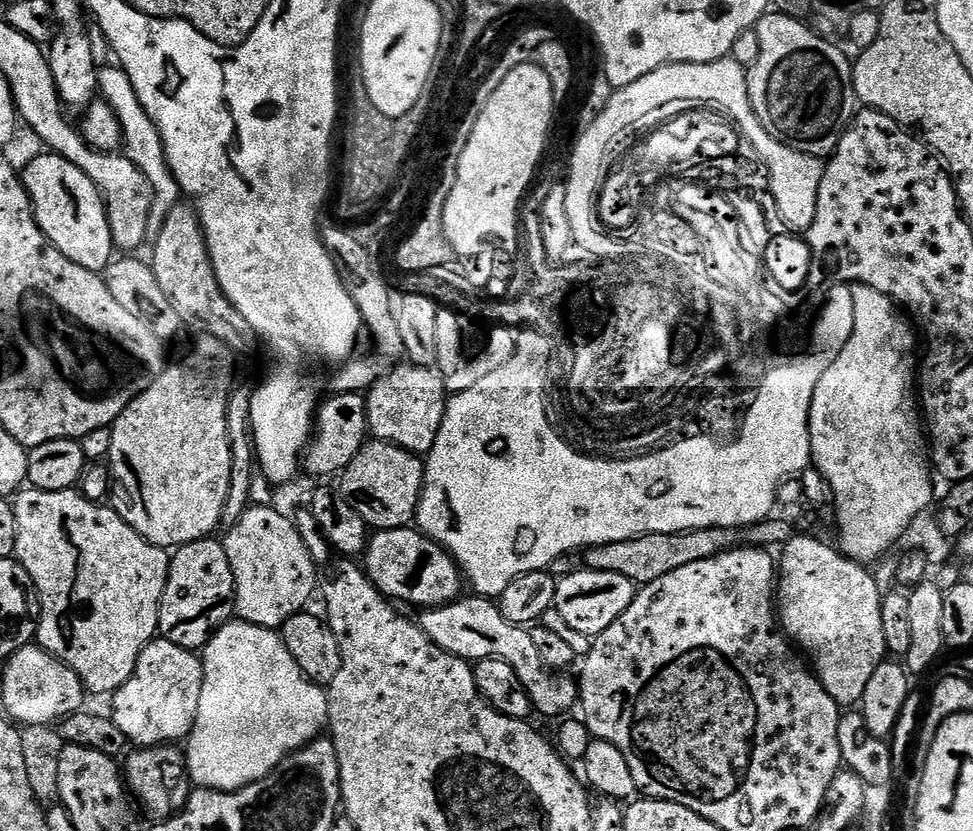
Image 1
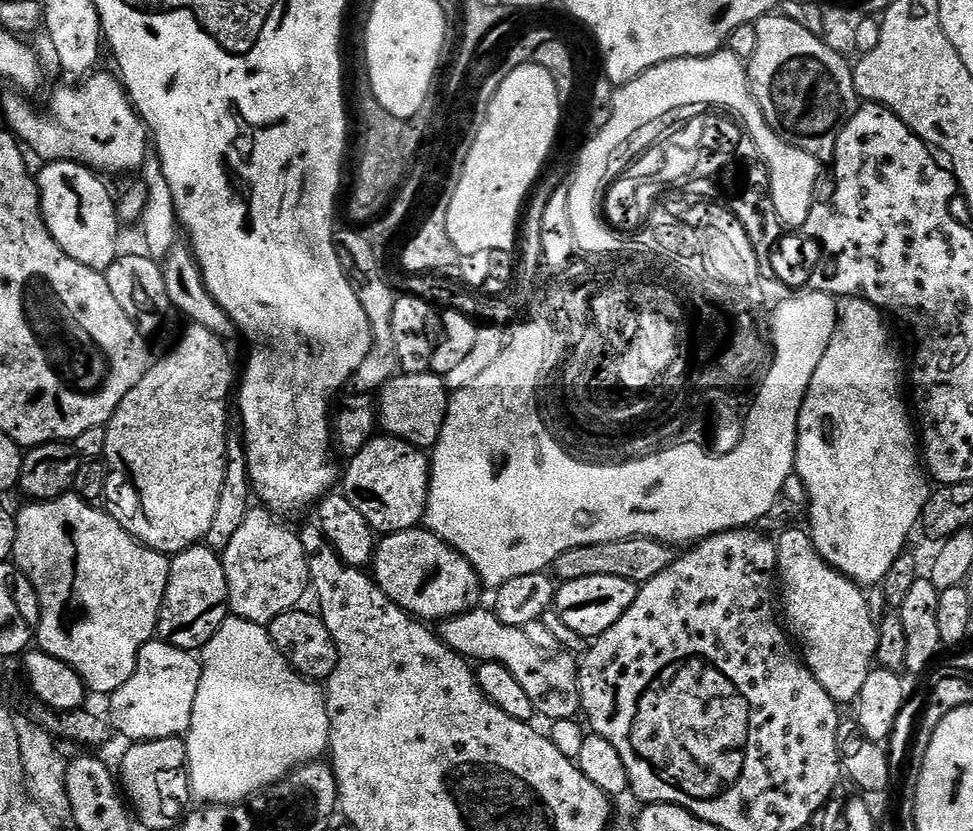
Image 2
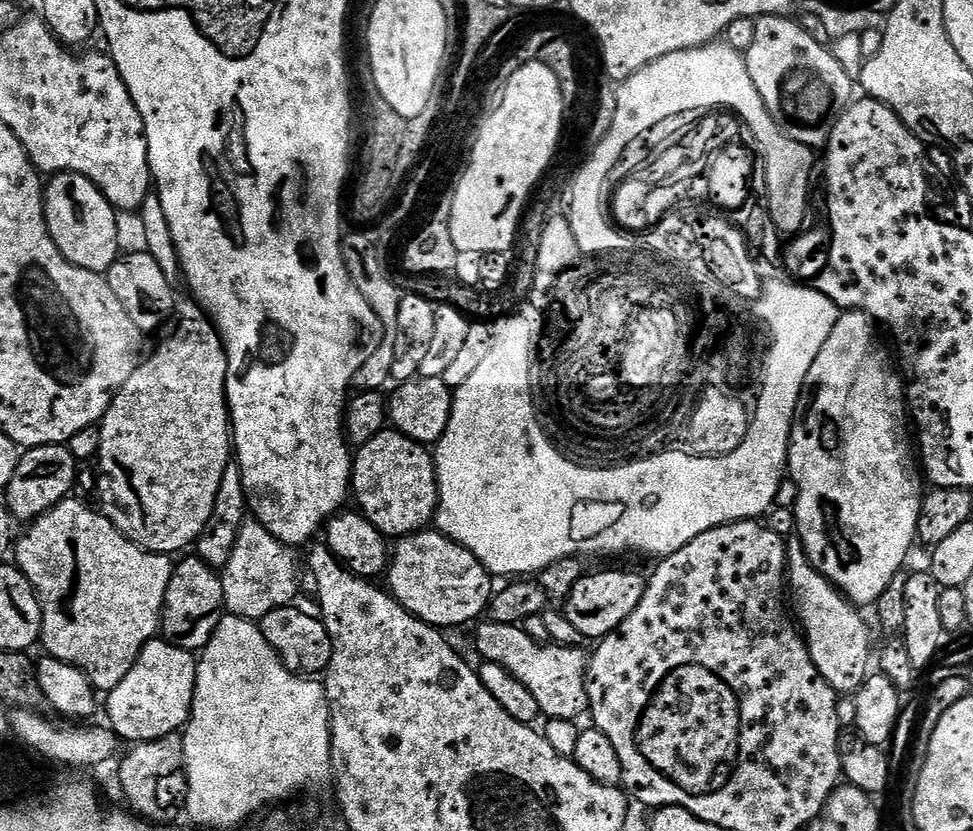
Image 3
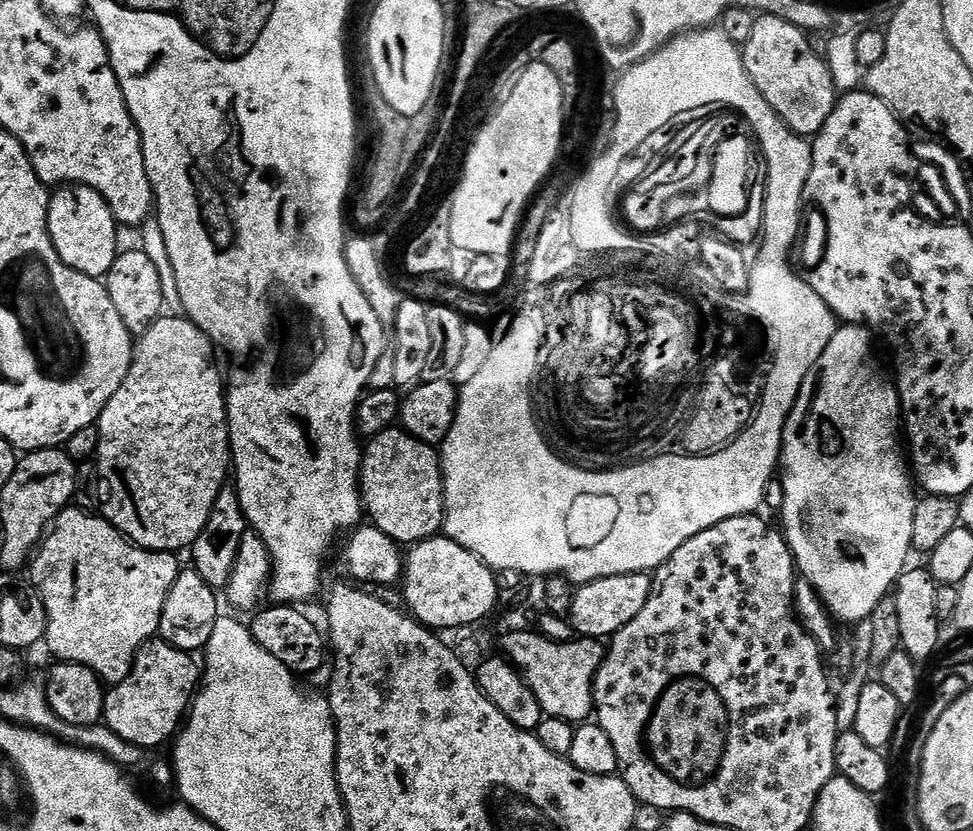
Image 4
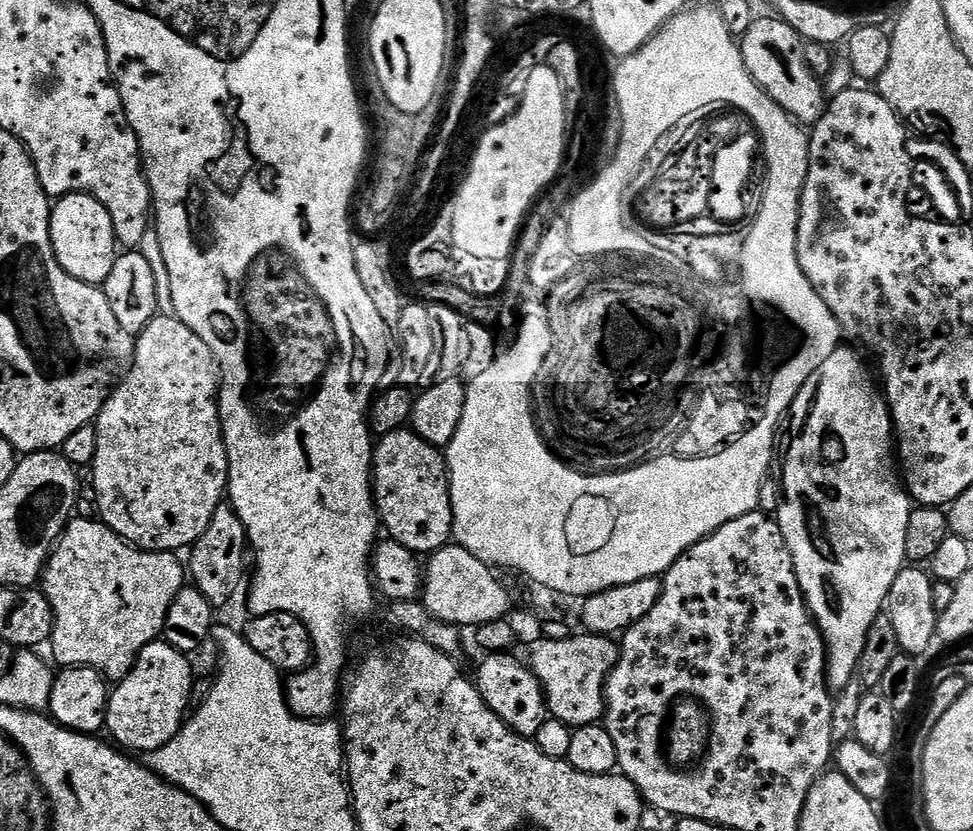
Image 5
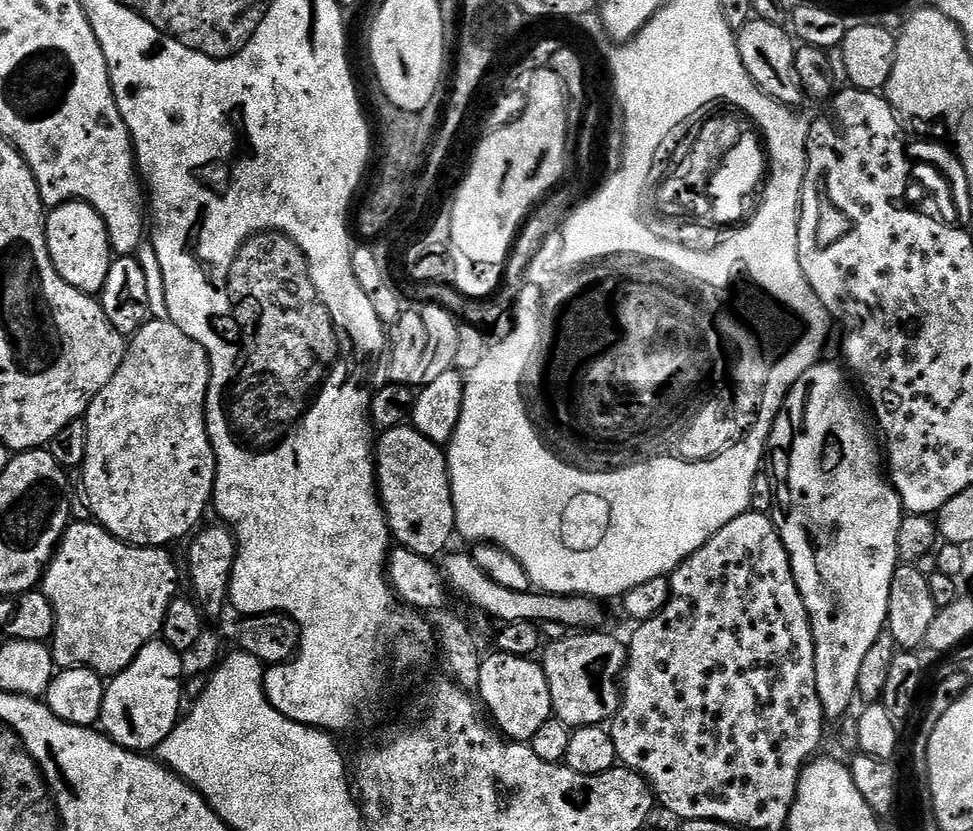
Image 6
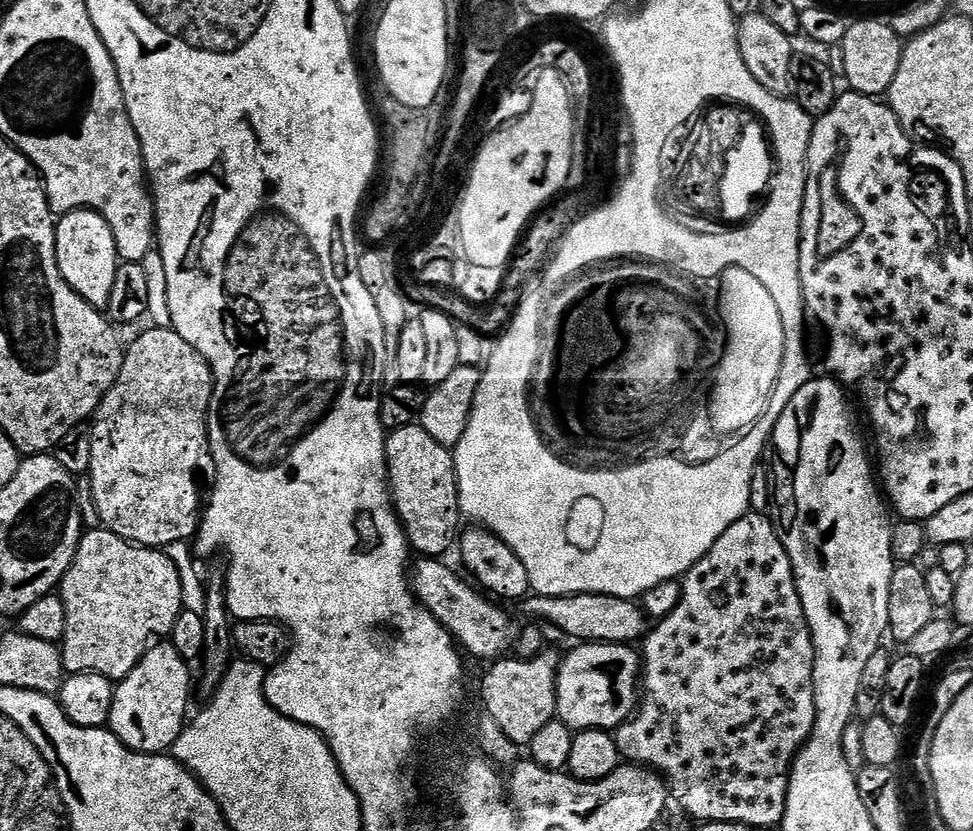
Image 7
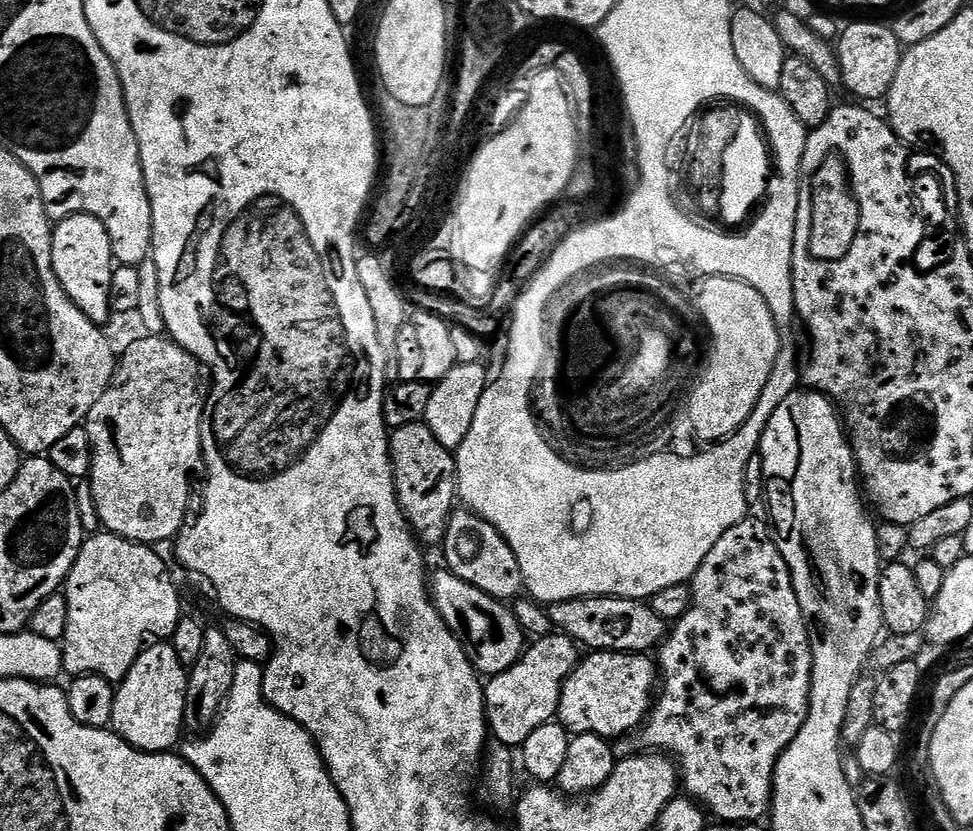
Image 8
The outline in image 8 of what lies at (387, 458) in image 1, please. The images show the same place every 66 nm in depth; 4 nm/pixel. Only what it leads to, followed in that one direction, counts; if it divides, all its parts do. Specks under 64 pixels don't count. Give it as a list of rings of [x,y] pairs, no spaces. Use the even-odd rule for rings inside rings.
[[[421,422],[395,429],[390,436],[390,451],[400,508],[412,525],[412,531],[425,545],[443,545],[448,520],[458,504],[456,457],[453,449],[442,446],[428,425]]]

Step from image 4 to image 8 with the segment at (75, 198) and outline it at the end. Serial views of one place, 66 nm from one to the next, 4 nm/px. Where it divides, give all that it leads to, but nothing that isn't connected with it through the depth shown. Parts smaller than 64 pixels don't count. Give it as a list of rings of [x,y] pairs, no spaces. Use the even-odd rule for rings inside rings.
[[[68,216],[52,229],[52,265],[54,274],[66,294],[90,318],[101,326],[114,316],[110,306],[110,282],[114,257],[110,234],[93,216]]]

